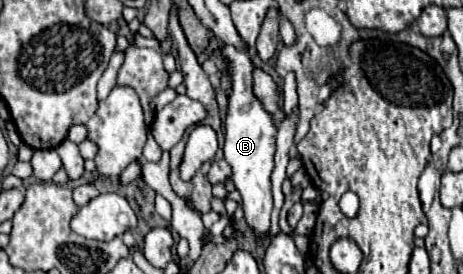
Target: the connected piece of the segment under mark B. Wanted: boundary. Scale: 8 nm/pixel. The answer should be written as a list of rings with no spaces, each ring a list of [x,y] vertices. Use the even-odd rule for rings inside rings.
[[[223,46],[223,54],[231,60],[233,66],[233,94],[229,96],[229,110],[225,118],[225,160],[233,168],[233,184],[241,194],[241,204],[245,212],[245,220],[249,228],[265,240],[271,230],[271,170],[273,170],[273,154],[275,154],[275,134],[277,126],[273,124],[271,116],[263,110],[259,100],[253,96],[253,82],[251,70],[253,62],[247,52],[239,52],[233,46]]]

